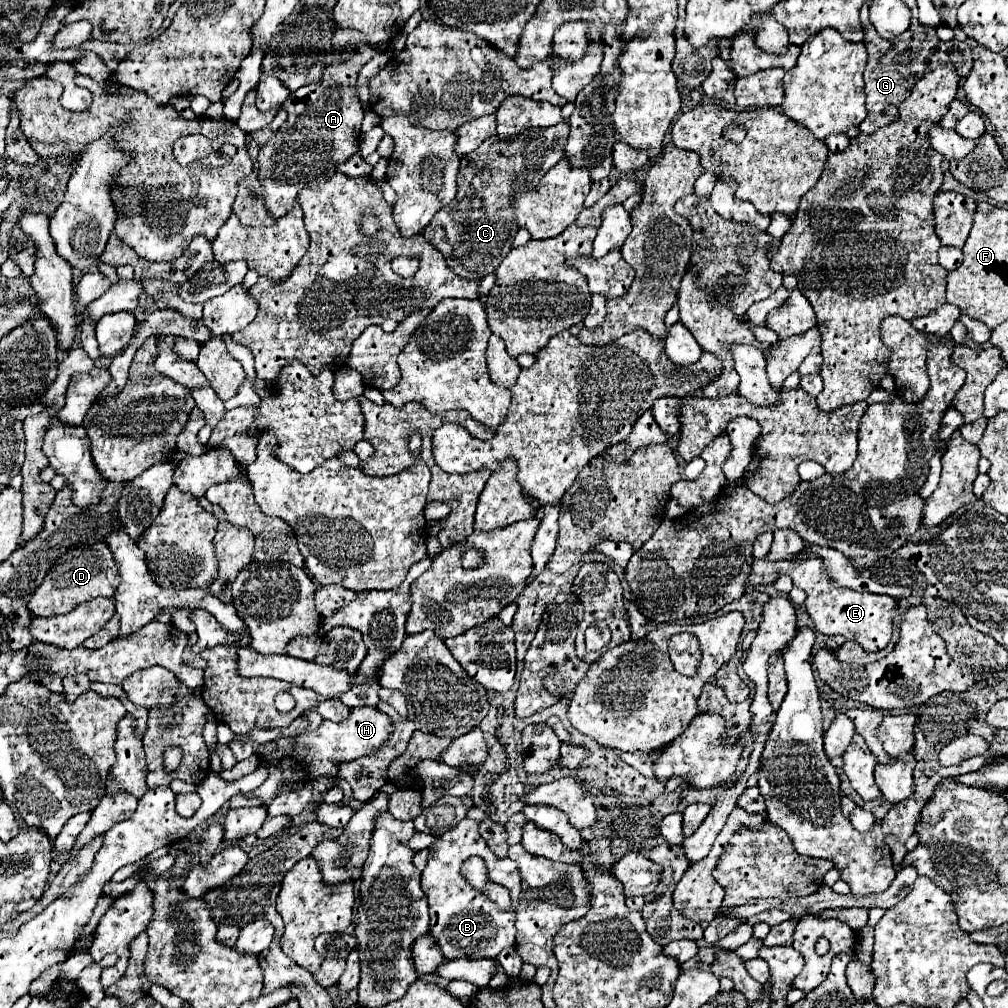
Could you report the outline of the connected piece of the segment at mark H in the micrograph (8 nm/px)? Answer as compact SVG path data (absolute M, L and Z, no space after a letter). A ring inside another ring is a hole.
M357 707L341 723L323 721L317 731L303 733L303 735L297 735L297 737L279 737L277 739L277 745L279 745L277 751L273 751L267 757L261 757L261 761L271 763L273 769L269 771L267 781L257 791L253 791L253 795L263 799L263 801L269 801L281 791L283 781L309 783L311 777L337 775L339 763L355 761L359 757L377 753L387 743L393 729L395 727L393 727L391 719L385 713L381 713L377 707Z

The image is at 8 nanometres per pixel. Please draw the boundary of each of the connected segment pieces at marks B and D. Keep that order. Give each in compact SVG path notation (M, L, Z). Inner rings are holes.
M463 819L451 831L437 837L429 845L427 867L421 873L421 885L429 899L431 925L429 935L441 947L441 951L459 951L459 957L467 959L495 959L501 949L515 943L515 909L521 893L521 875L515 861L509 857L499 859L479 835L479 821ZM479 855L485 861L487 877L491 883L499 883L511 893L511 909L501 911L485 893L479 893L461 875L461 865L471 857Z
M105 543L91 545L89 549L71 549L61 559L55 561L53 569L49 569L45 581L37 587L37 591L27 601L27 609L37 617L55 617L65 615L77 605L91 601L95 597L113 597L119 587L119 569L113 559L111 549Z

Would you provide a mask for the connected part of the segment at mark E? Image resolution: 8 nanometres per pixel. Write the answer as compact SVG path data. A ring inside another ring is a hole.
M759 559L753 561L751 573L745 581L745 587L757 587L757 585L769 585L775 583L781 575L789 575L793 579L793 585L803 589L807 593L805 611L815 623L815 629L823 635L843 635L847 641L857 641L865 651L881 651L887 647L891 639L891 619L897 613L897 601L893 597L885 595L873 595L873 593L857 593L849 589L837 589L825 573L821 573L819 561L769 561Z

